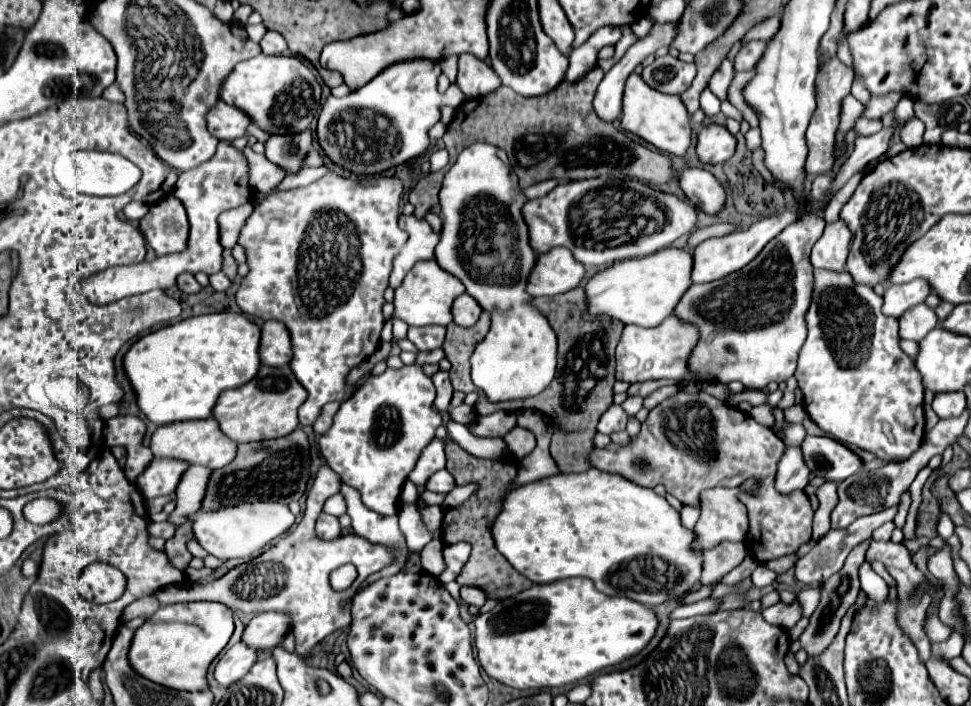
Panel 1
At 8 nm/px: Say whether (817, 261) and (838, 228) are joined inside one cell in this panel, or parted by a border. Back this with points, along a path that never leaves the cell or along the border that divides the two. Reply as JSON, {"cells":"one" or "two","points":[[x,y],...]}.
{"cells":"one","points":[[822,262]]}

